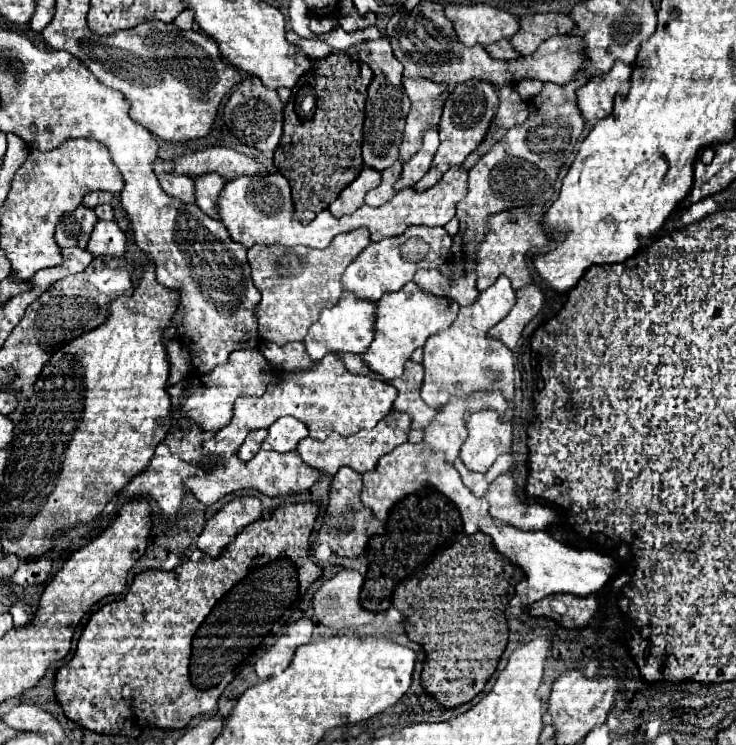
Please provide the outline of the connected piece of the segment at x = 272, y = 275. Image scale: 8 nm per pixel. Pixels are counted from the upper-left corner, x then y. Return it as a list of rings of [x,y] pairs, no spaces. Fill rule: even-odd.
[[[360,227],[350,233],[340,233],[332,239],[326,249],[310,249],[310,247],[284,247],[284,245],[254,245],[248,249],[248,263],[252,269],[252,279],[256,289],[262,293],[260,303],[254,307],[254,315],[258,319],[258,333],[266,341],[274,341],[276,345],[286,345],[288,341],[302,341],[312,323],[318,321],[320,311],[326,307],[334,307],[342,297],[340,277],[344,269],[362,253],[362,249],[370,243],[368,229]]]

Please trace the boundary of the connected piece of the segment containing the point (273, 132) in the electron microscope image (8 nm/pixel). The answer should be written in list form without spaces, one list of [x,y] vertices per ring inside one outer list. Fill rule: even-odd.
[[[248,77],[234,87],[228,103],[224,105],[224,123],[242,143],[256,147],[262,153],[272,153],[282,137],[282,109],[284,105],[276,91],[264,87],[258,77]]]

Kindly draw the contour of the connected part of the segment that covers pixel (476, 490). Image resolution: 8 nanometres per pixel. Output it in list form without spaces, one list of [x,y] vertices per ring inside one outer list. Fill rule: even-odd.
[[[456,461],[454,463],[454,467],[456,467],[456,471],[460,473],[460,477],[462,477],[462,483],[476,495],[476,497],[484,497],[486,495],[486,491],[488,491],[488,487],[490,487],[490,483],[486,481],[486,477],[482,475],[482,473],[472,473],[470,469],[466,469],[464,467],[464,463],[462,461]]]

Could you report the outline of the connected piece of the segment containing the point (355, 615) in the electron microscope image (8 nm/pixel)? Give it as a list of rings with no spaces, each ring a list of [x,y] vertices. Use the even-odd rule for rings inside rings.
[[[344,569],[332,579],[324,581],[312,599],[316,619],[336,629],[372,623],[380,613],[372,613],[362,607],[360,589],[362,575],[350,569]]]

